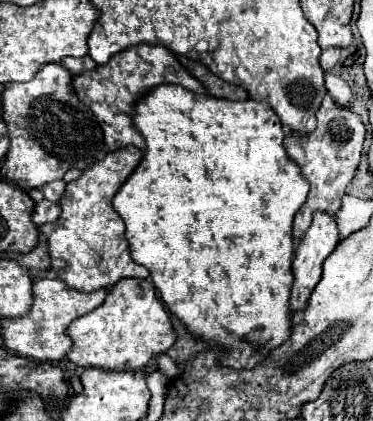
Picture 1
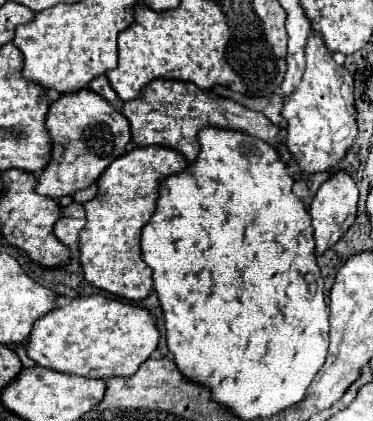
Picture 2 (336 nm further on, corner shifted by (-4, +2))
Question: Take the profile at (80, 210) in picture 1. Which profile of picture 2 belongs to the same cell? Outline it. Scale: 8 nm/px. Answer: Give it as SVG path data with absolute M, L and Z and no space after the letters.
M137 147L117 157L97 179L99 193L83 203L87 223L79 233L79 263L85 279L117 297L145 299L153 289L151 269L141 259L141 227L149 221L157 201L157 179L185 169L187 161L169 147Z

